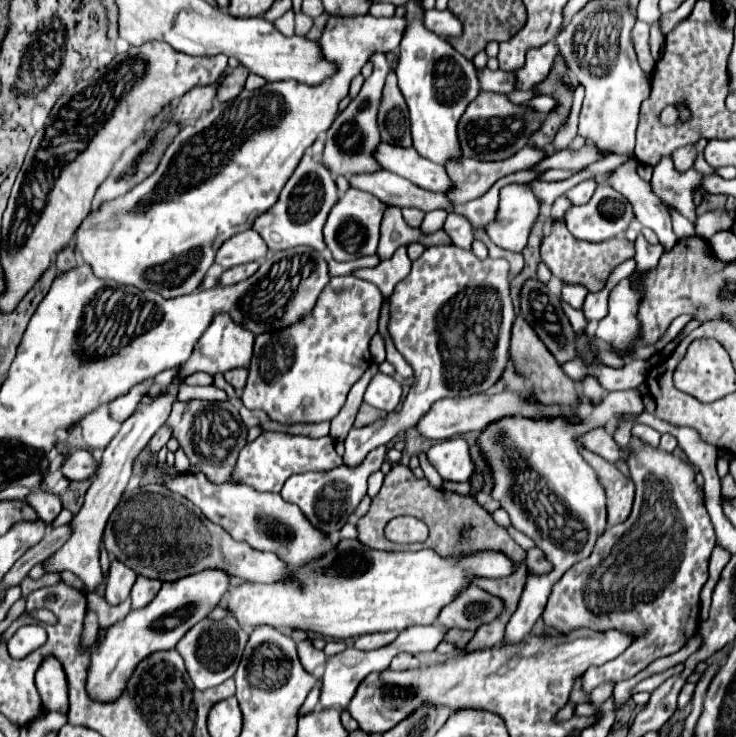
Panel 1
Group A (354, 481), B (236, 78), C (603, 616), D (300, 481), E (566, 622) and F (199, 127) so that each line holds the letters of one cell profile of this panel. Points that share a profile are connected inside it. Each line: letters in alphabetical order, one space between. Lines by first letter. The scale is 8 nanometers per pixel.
A D
B
C E
F

